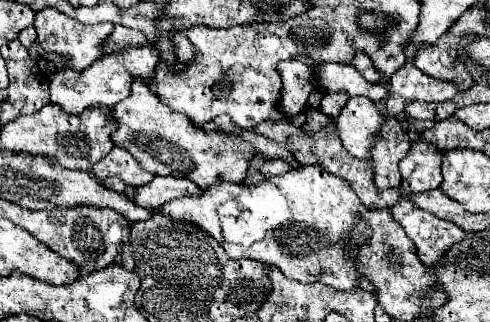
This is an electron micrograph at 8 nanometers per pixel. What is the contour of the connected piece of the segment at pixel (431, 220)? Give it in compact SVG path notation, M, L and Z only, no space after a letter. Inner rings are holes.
M413 201L395 203L395 207L391 207L391 213L415 243L417 253L421 253L423 265L429 267L437 267L447 249L451 249L451 245L463 241L465 237L461 227L455 227L453 223L419 209Z

